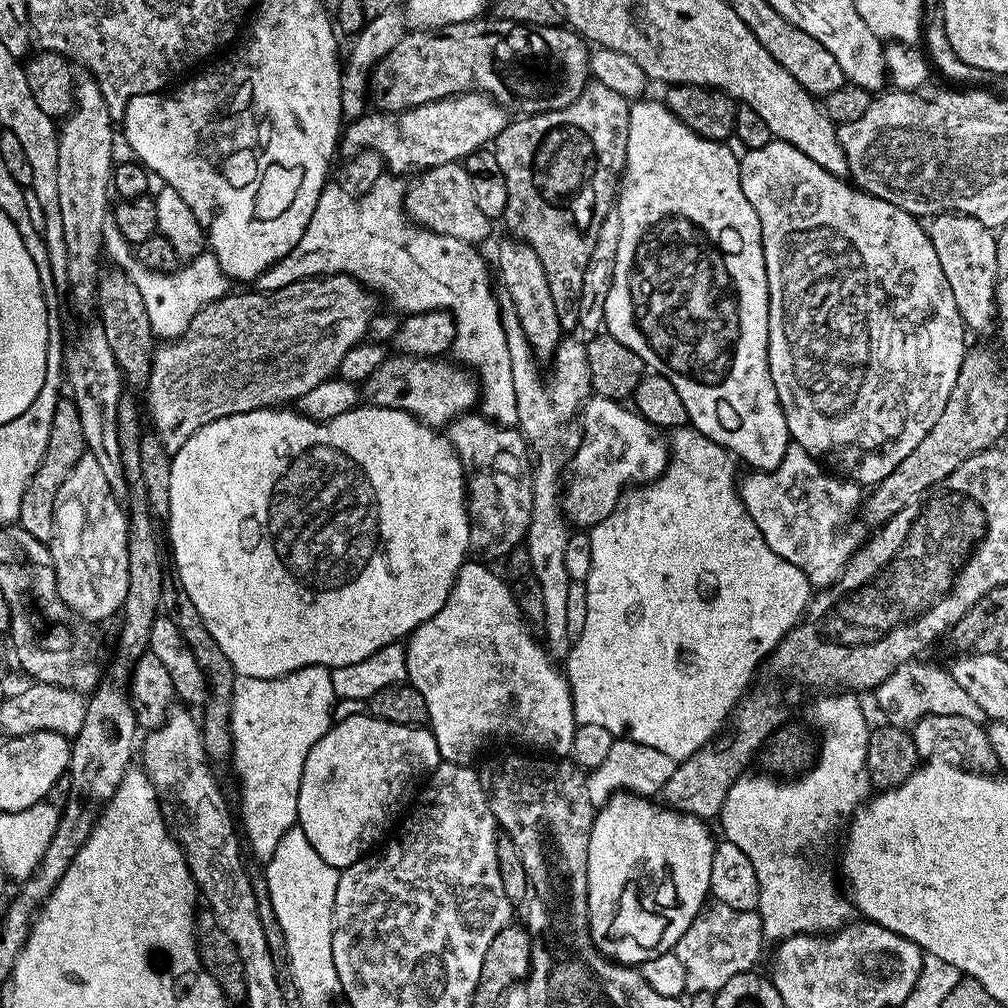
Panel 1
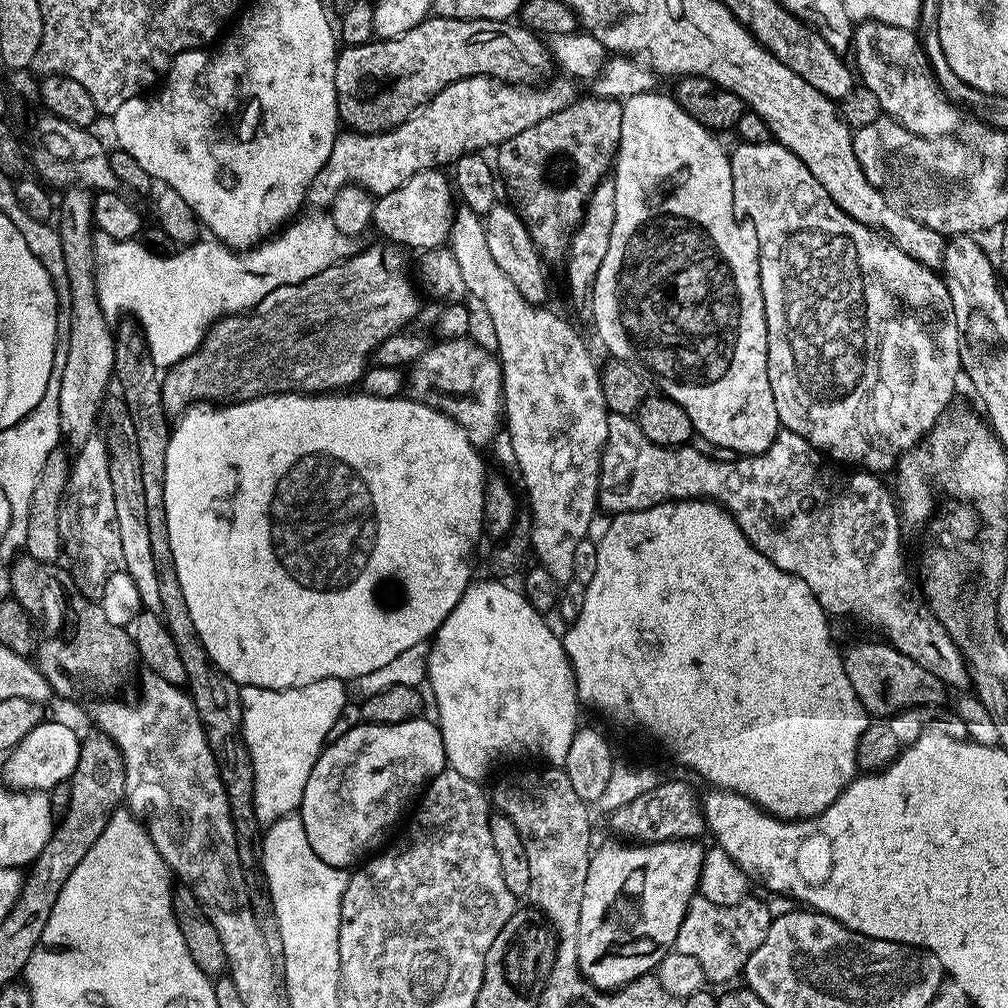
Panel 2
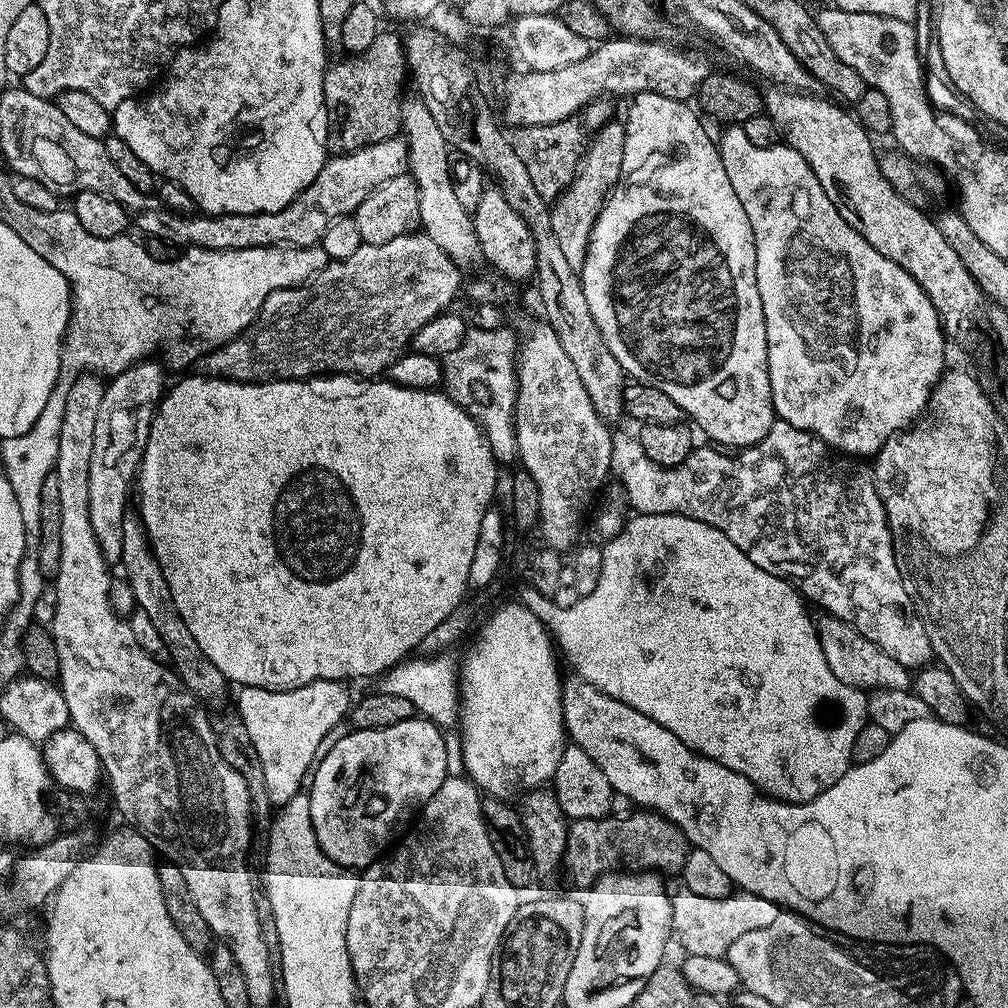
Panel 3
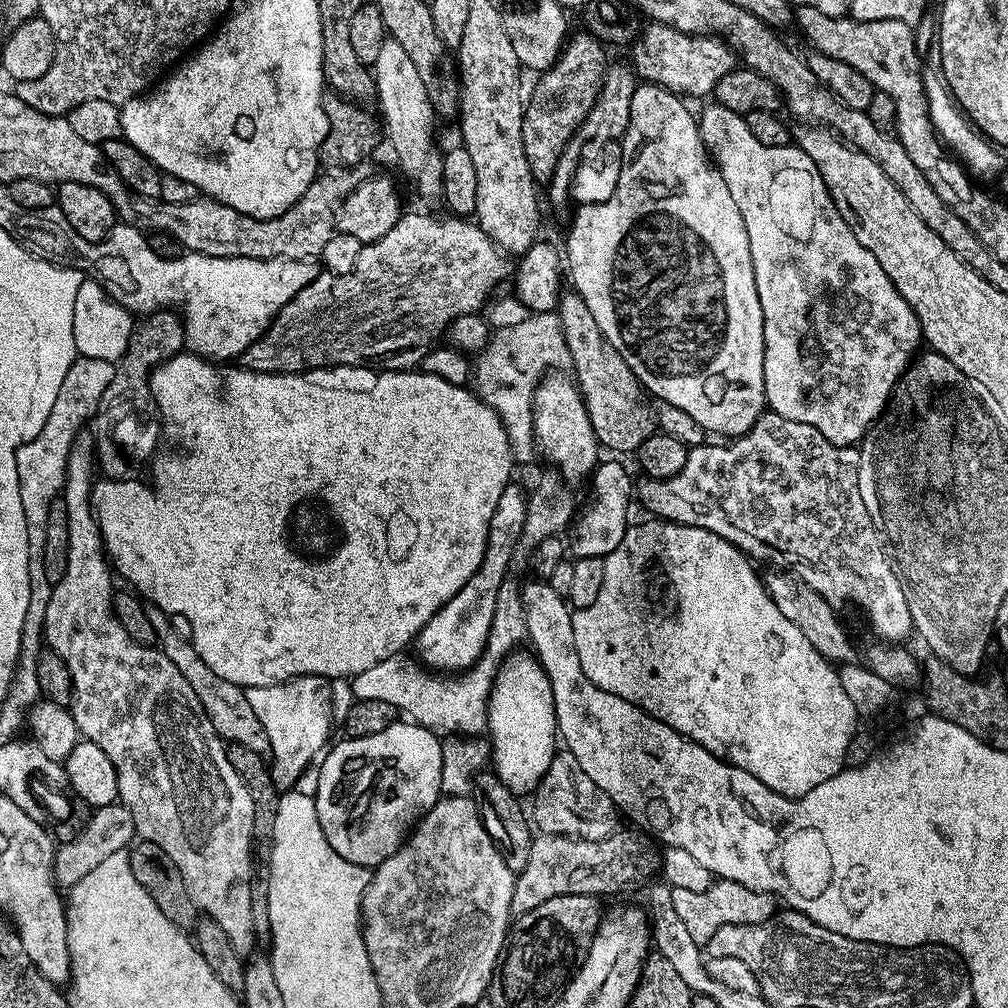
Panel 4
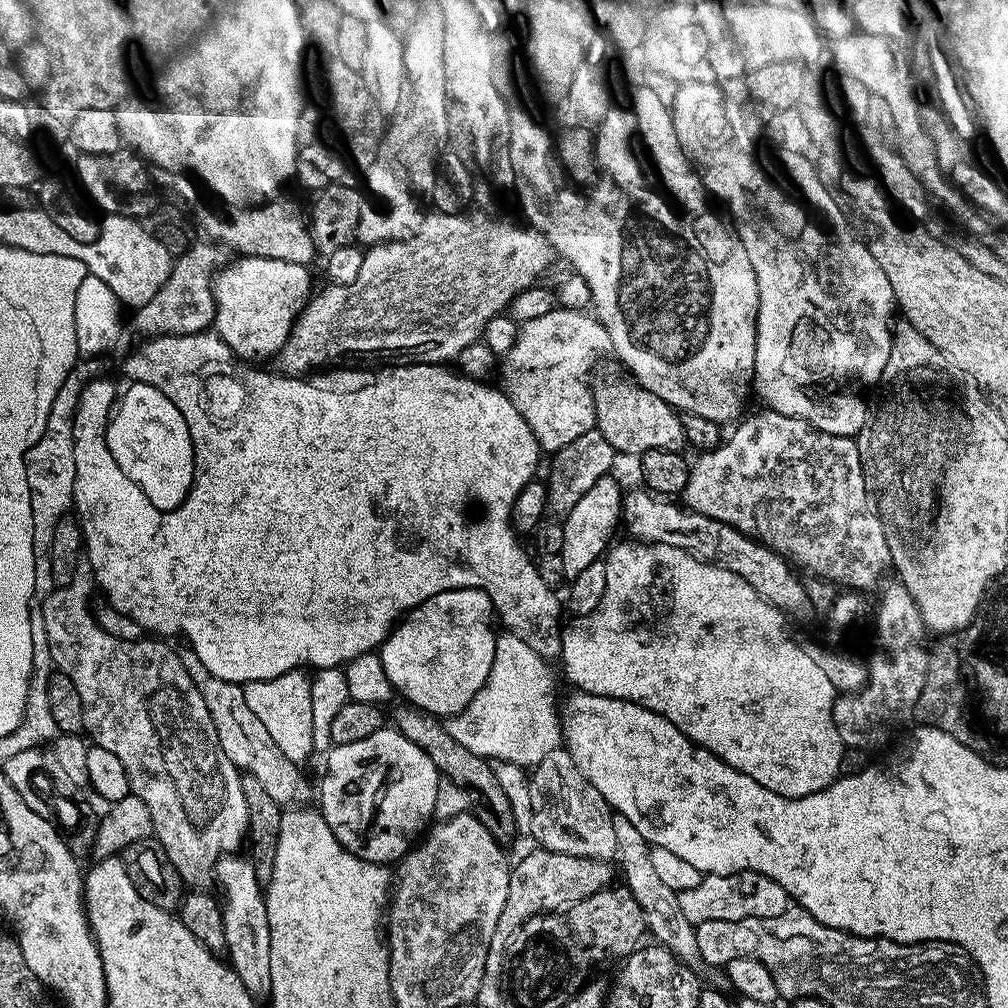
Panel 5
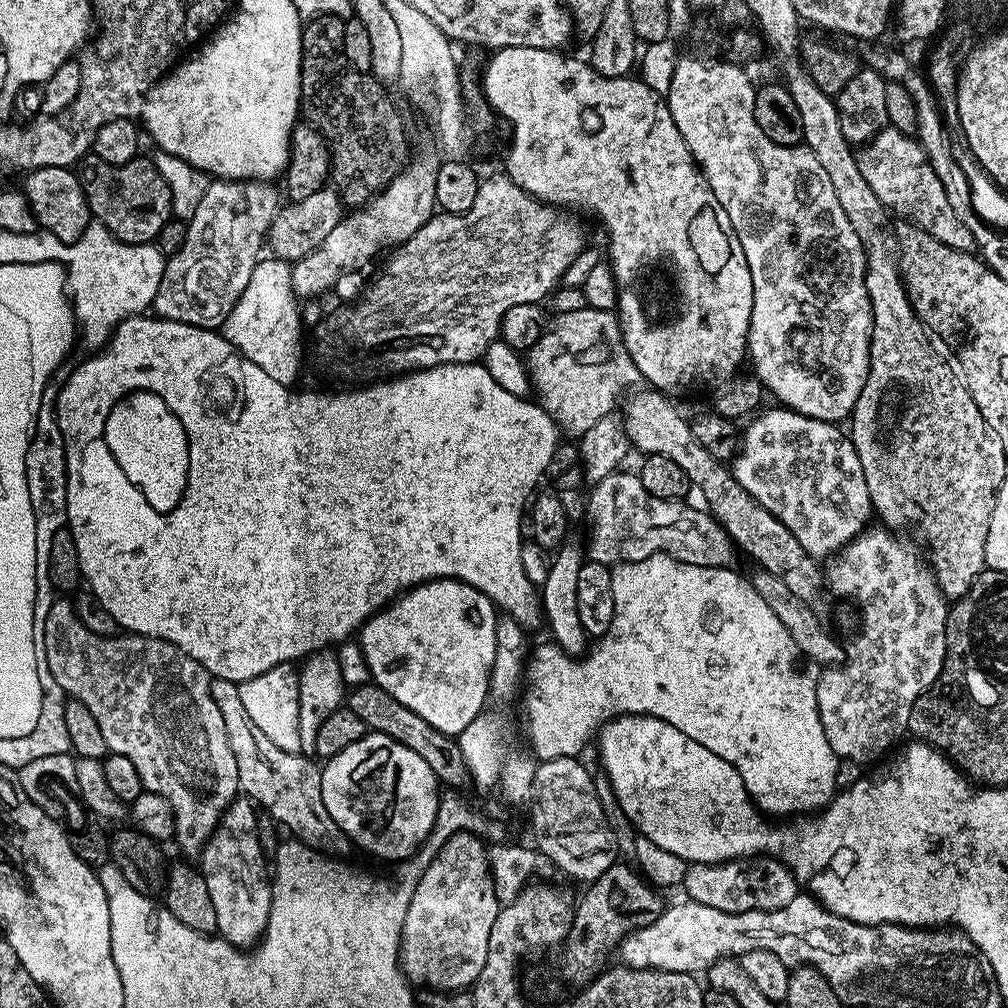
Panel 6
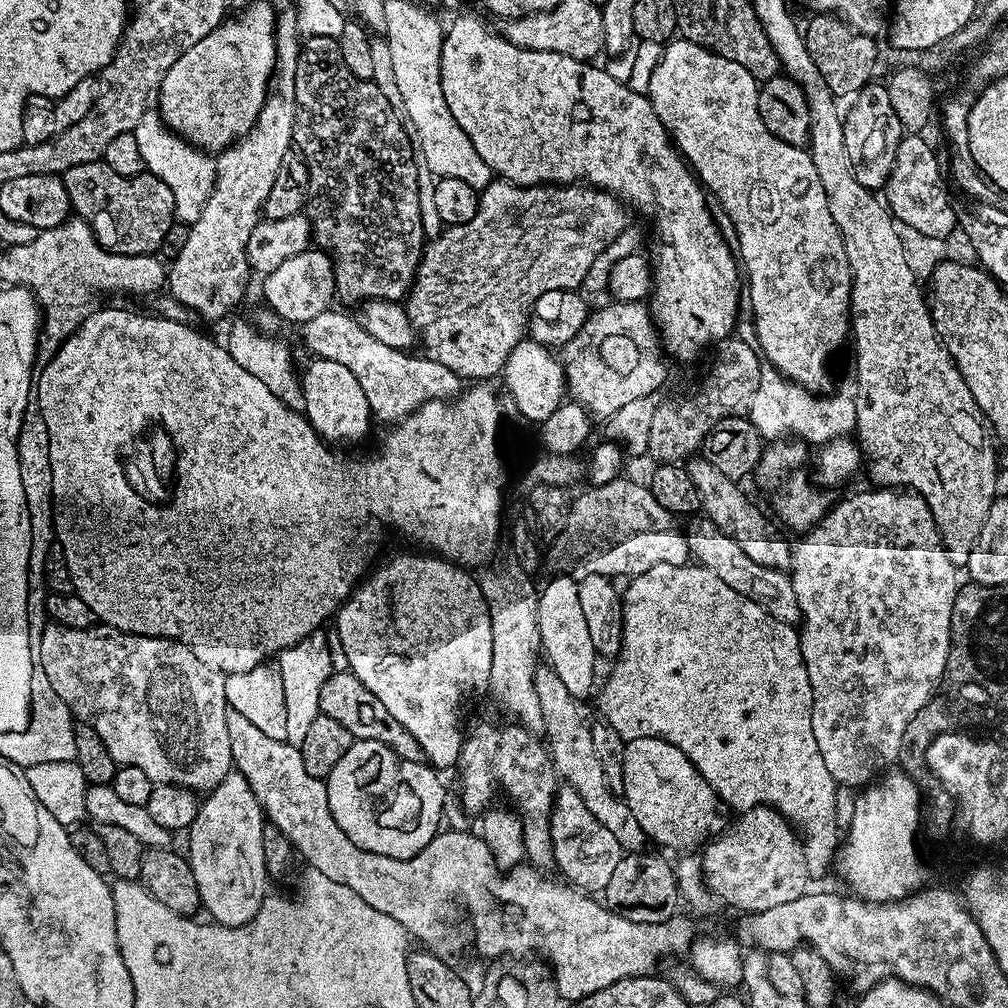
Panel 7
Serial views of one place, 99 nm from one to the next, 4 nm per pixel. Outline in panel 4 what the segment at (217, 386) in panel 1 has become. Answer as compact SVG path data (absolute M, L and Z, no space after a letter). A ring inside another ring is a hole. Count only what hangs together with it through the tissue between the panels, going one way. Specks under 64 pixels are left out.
M412 212L409 216L408 213L401 215L400 221L386 235L372 244L361 247L356 268L350 274L336 276L333 272L321 271L305 288L298 290L298 294L294 294L294 298L286 302L282 310L278 310L271 326L238 357L239 367L245 368L248 372L309 372L311 368L339 368L341 366L402 372L423 365L426 354L441 343L452 320L463 315L479 313L508 272L509 257L501 252L494 241L480 229L479 223L468 218L447 219L439 220L436 216L423 216L420 212Z

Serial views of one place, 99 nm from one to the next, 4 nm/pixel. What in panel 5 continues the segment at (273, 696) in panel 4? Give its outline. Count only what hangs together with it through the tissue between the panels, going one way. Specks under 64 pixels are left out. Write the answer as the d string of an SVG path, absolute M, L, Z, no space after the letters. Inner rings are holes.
M301 669L279 675L278 678L259 680L243 685L246 702L250 710L258 714L258 719L266 730L270 730L270 738L278 745L278 750L290 758L290 762L303 765L308 755L313 755L314 721L313 703L311 701L311 675Z

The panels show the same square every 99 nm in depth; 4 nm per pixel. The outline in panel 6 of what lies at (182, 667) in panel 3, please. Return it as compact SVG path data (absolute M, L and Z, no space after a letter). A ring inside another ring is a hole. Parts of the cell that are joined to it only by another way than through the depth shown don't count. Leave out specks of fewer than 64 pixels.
M213 679L210 683L210 694L222 713L222 722L226 722L226 738L230 738L234 762L238 762L240 792L259 805L281 829L289 828L295 839L328 854L342 851L346 837L334 818L330 818L326 802L322 802L321 769L317 761L300 752L287 752L274 746L274 742L270 742L270 738L266 738L262 729L250 719L242 697L238 695L239 689L240 685L229 680Z

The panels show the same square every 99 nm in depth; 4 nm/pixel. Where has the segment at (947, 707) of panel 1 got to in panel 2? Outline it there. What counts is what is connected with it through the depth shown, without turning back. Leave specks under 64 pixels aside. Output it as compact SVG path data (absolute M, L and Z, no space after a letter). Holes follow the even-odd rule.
M887 642L880 644L852 644L847 649L843 649L844 669L846 678L850 678L850 684L854 687L854 692L858 694L859 701L876 718L888 718L906 708L916 705L939 705L940 699L946 693L946 686L941 680L934 677L934 674L918 665L913 659L908 658Z

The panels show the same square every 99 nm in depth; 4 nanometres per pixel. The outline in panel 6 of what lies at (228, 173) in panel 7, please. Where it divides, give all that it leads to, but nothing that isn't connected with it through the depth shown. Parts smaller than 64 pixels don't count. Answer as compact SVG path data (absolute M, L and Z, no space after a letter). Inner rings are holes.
M223 178L213 179L209 183L206 194L202 194L202 202L198 202L198 210L194 210L192 219L187 221L186 242L182 242L182 250L178 250L178 254L167 257L162 282L158 282L158 290L152 297L151 311L159 319L213 330L223 325L234 310L242 290L246 290L250 274L254 274L254 266L262 256L260 247L265 247L268 228L281 207L282 196L280 200L274 185L266 180Z

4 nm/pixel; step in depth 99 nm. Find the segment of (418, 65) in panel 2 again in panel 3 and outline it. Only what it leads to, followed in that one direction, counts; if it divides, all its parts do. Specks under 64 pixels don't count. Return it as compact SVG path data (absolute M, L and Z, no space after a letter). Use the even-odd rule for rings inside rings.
M382 30L370 50L348 54L324 70L324 105L328 111L328 147L343 154L374 142L389 140L402 128L400 87L406 78L406 55L401 37Z

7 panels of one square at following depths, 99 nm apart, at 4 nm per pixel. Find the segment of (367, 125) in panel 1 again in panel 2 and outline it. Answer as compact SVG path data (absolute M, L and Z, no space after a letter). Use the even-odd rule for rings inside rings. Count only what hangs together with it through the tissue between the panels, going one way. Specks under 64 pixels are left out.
M493 76L462 78L443 88L436 96L431 96L397 128L370 133L341 131L330 150L330 158L326 158L322 170L318 170L318 174L314 174L314 182L310 182L307 203L313 204L316 207L313 209L316 210L327 209L347 184L359 184L373 197L379 198L398 190L400 184L414 174L444 166L440 164L451 165L459 156L464 156L467 152L480 152L488 150L484 148L492 147L495 149L510 138L514 138L514 134L522 134L522 130L550 118L550 114L558 114L558 110L566 110L566 106L574 103L578 98L577 85L568 78L556 79L552 78L537 84L508 84L505 80L495 80Z

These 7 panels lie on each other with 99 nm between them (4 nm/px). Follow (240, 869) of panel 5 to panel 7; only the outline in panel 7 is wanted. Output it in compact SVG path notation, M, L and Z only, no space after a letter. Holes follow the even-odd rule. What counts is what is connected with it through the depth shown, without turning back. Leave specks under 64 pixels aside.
M235 770L217 788L203 797L202 803L186 831L188 865L194 870L203 911L227 928L248 924L258 914L265 896L269 895L270 875L263 856L263 828L266 823L250 782Z

